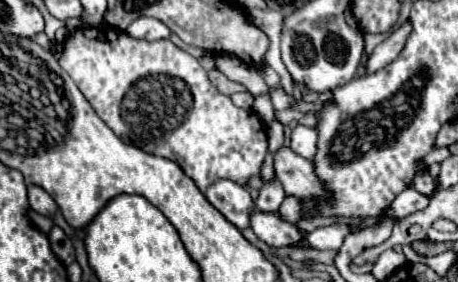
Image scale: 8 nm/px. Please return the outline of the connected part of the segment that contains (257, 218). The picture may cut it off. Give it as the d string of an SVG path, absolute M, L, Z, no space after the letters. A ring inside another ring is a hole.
M256 211L252 215L252 231L258 235L258 239L266 241L272 247L294 247L298 239L302 239L302 229L294 223L286 223L278 215L272 213L260 213Z

